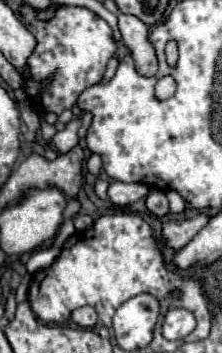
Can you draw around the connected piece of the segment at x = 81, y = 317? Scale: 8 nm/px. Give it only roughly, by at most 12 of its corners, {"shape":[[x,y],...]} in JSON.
{"shape":[[90,306],[76,308],[72,320],[80,328],[94,328],[98,314]]}

